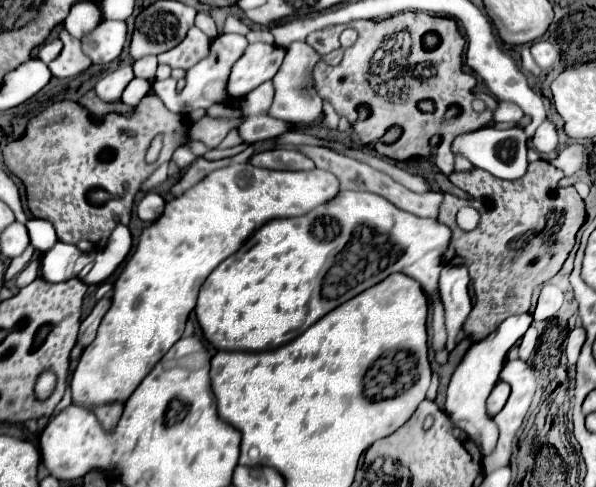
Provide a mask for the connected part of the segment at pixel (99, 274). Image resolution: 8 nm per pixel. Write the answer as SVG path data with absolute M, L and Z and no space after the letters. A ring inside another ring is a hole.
M117 226L117 230L113 232L113 236L109 238L107 246L101 252L97 252L95 266L91 268L91 272L83 280L87 284L101 284L125 260L125 256L129 254L129 250L131 250L129 228L127 226Z

